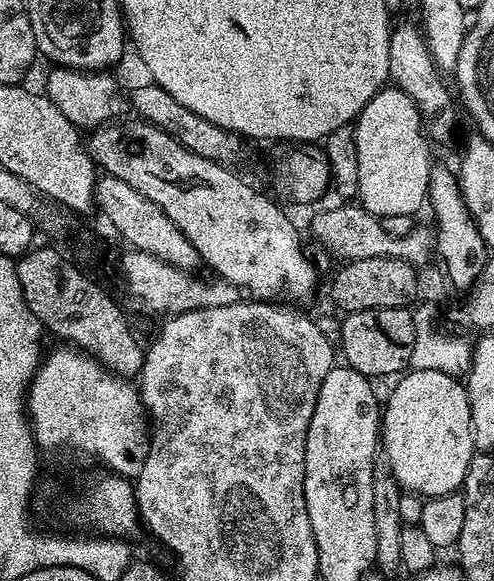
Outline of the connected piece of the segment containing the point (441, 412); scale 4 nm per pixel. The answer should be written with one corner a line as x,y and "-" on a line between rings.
419,369
403,372
394,383
394,390
387,401
385,398
380,413
380,447
388,457
386,461
391,473
405,492
416,493
423,499
459,492
476,452
465,384
459,378
444,375
444,371

